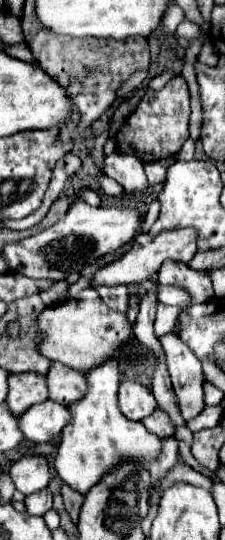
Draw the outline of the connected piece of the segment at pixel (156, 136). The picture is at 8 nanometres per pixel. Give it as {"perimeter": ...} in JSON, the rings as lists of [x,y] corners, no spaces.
{"perimeter":[[[181,75],[173,77],[161,91],[147,91],[137,109],[125,119],[117,141],[129,141],[129,153],[145,157],[145,161],[159,161],[179,153],[189,137],[189,87]]]}

